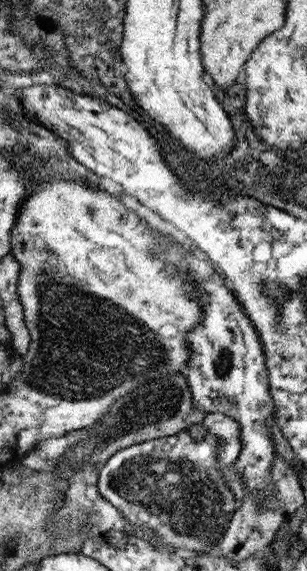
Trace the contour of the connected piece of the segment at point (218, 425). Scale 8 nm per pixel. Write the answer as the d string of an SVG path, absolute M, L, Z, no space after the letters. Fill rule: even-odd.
M207 413L202 424L218 438L218 461L221 465L234 465L242 451L240 423L224 413Z

